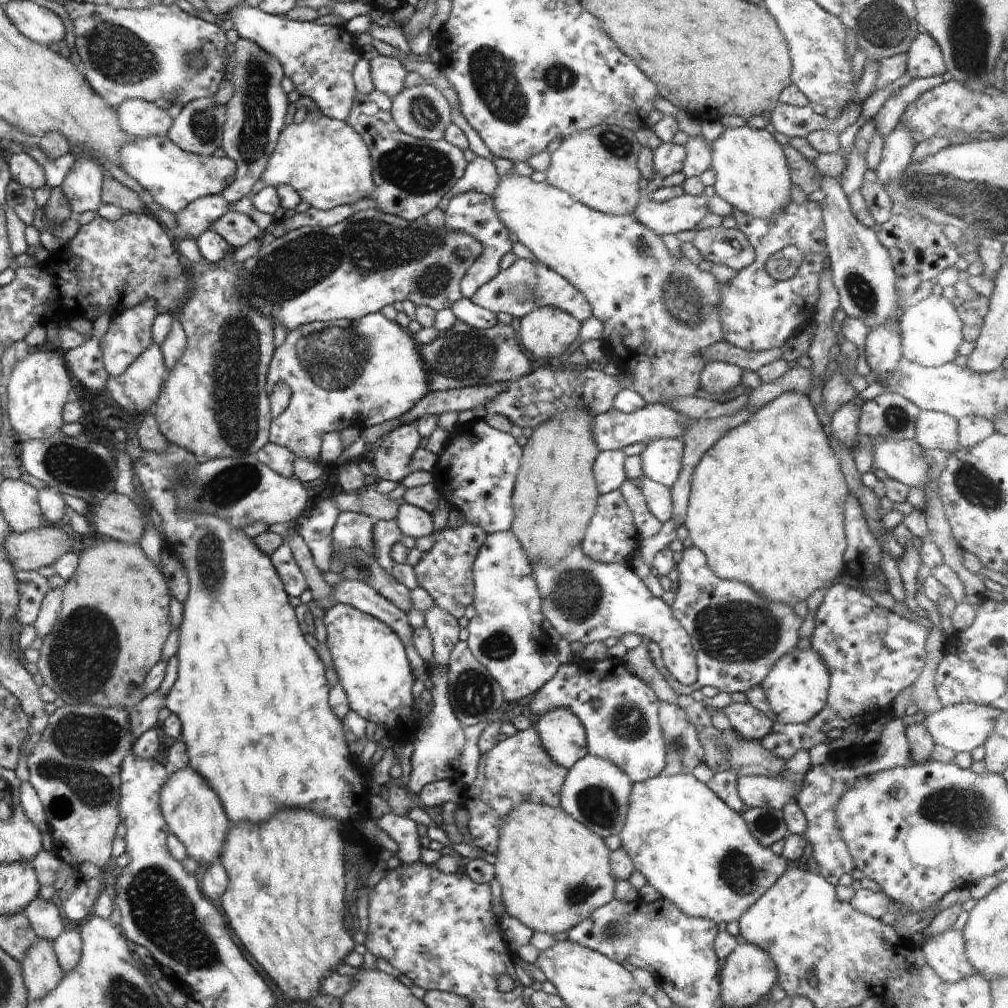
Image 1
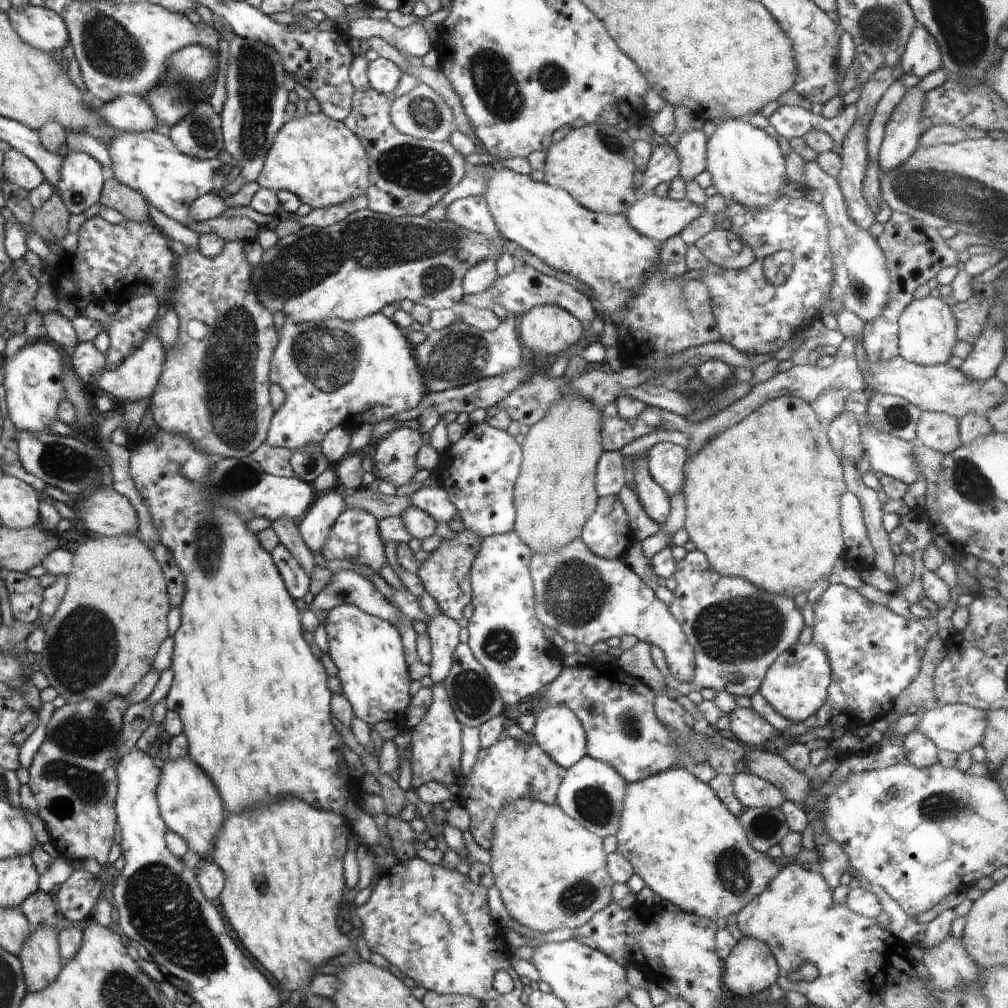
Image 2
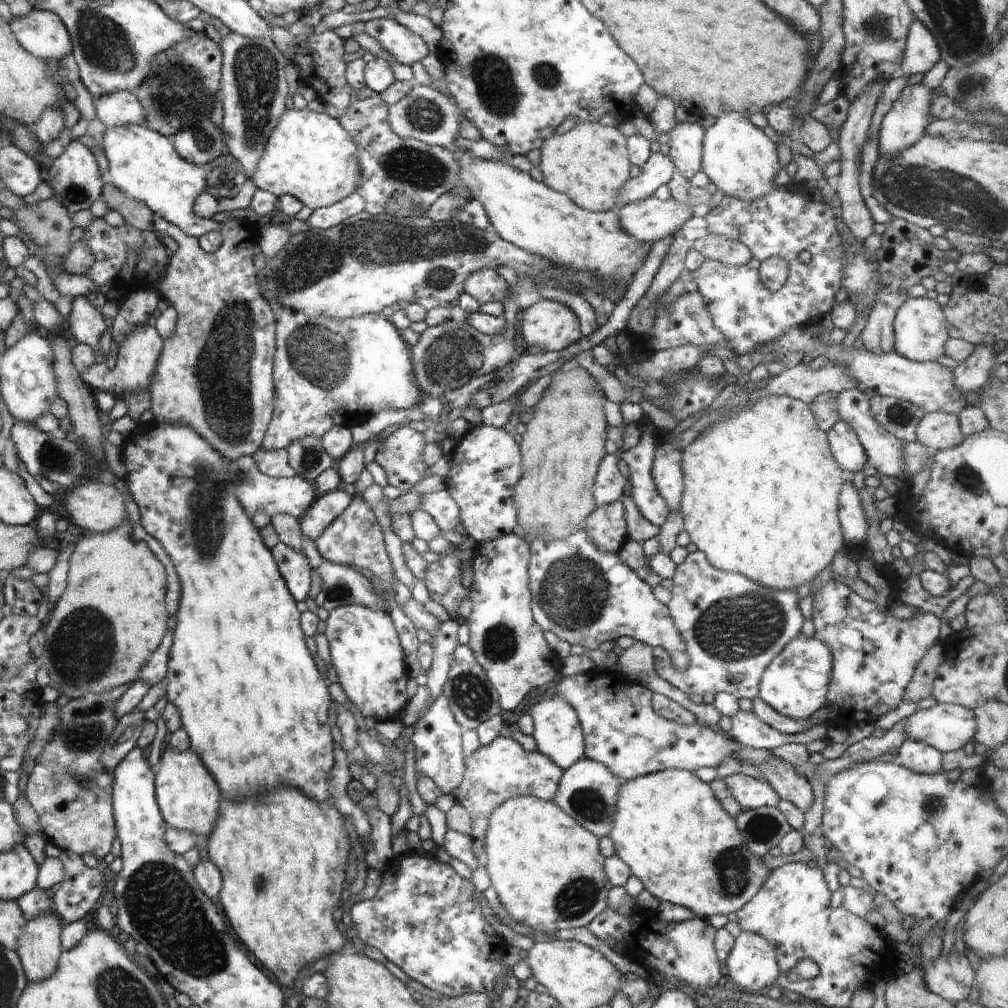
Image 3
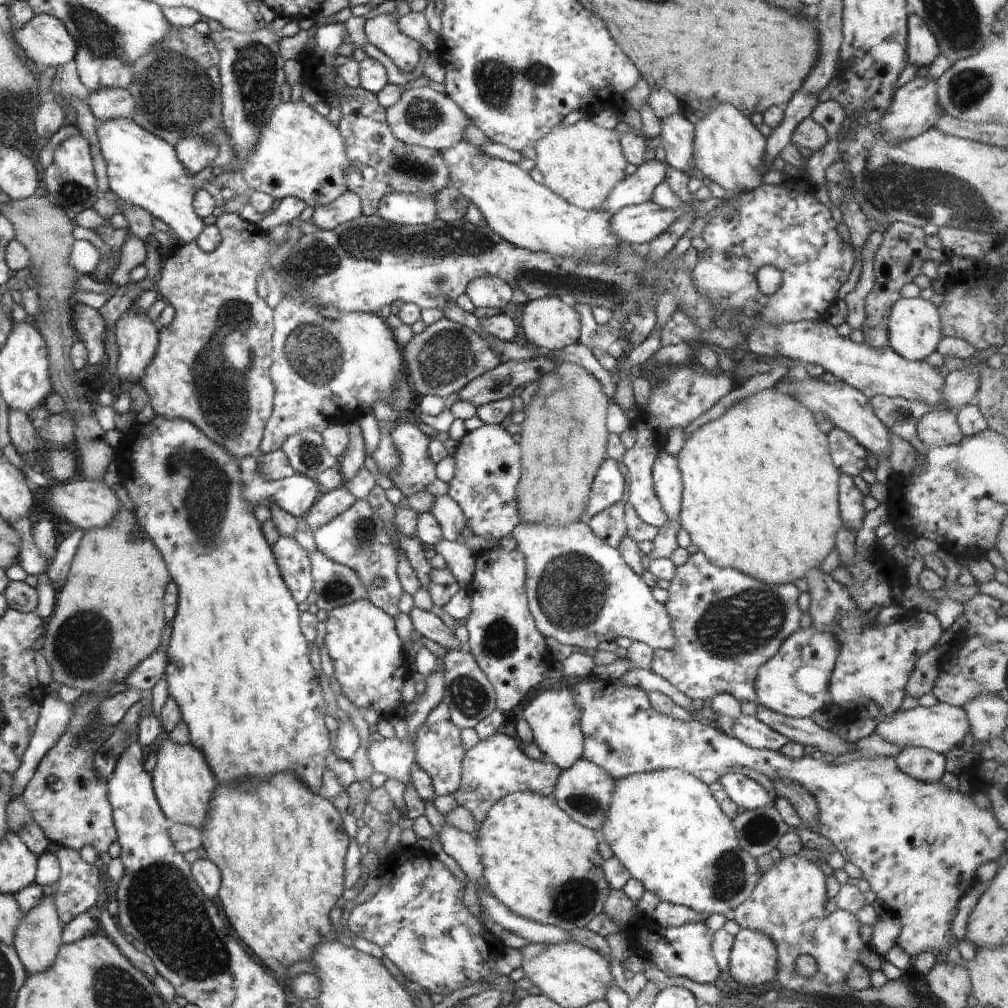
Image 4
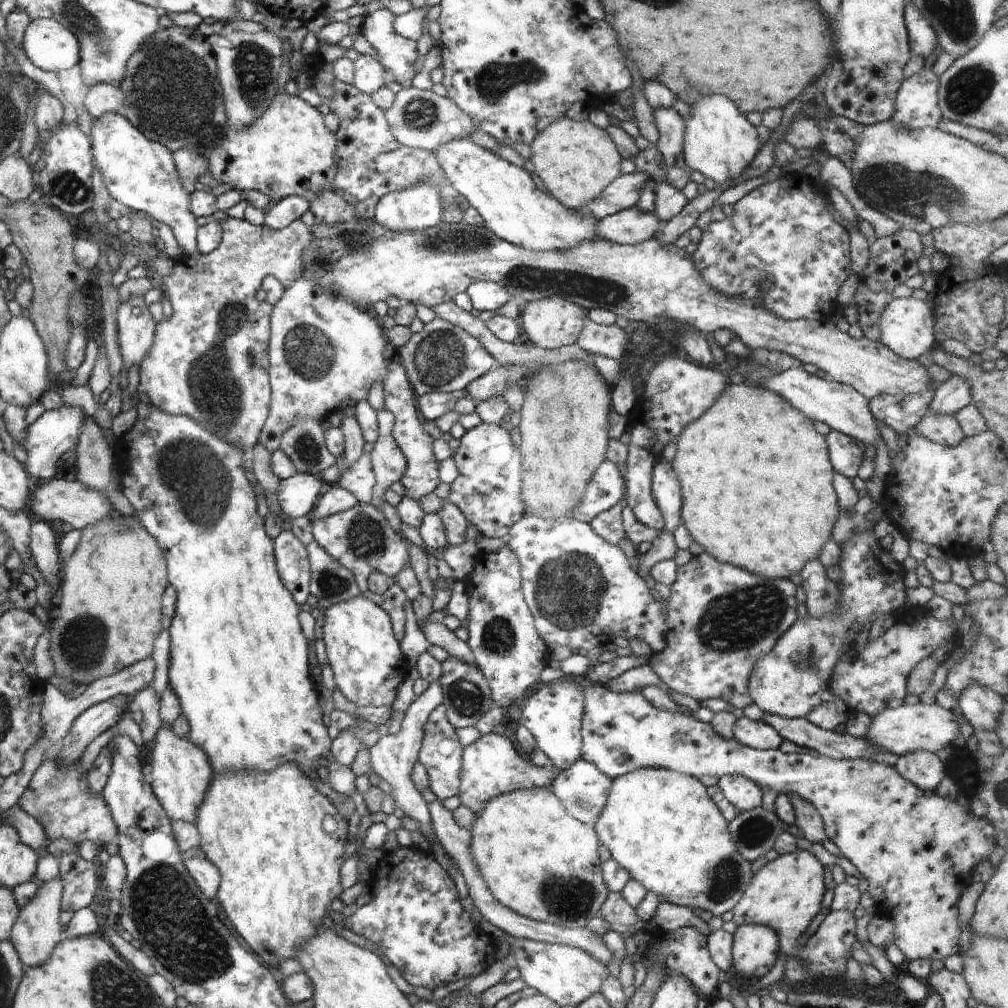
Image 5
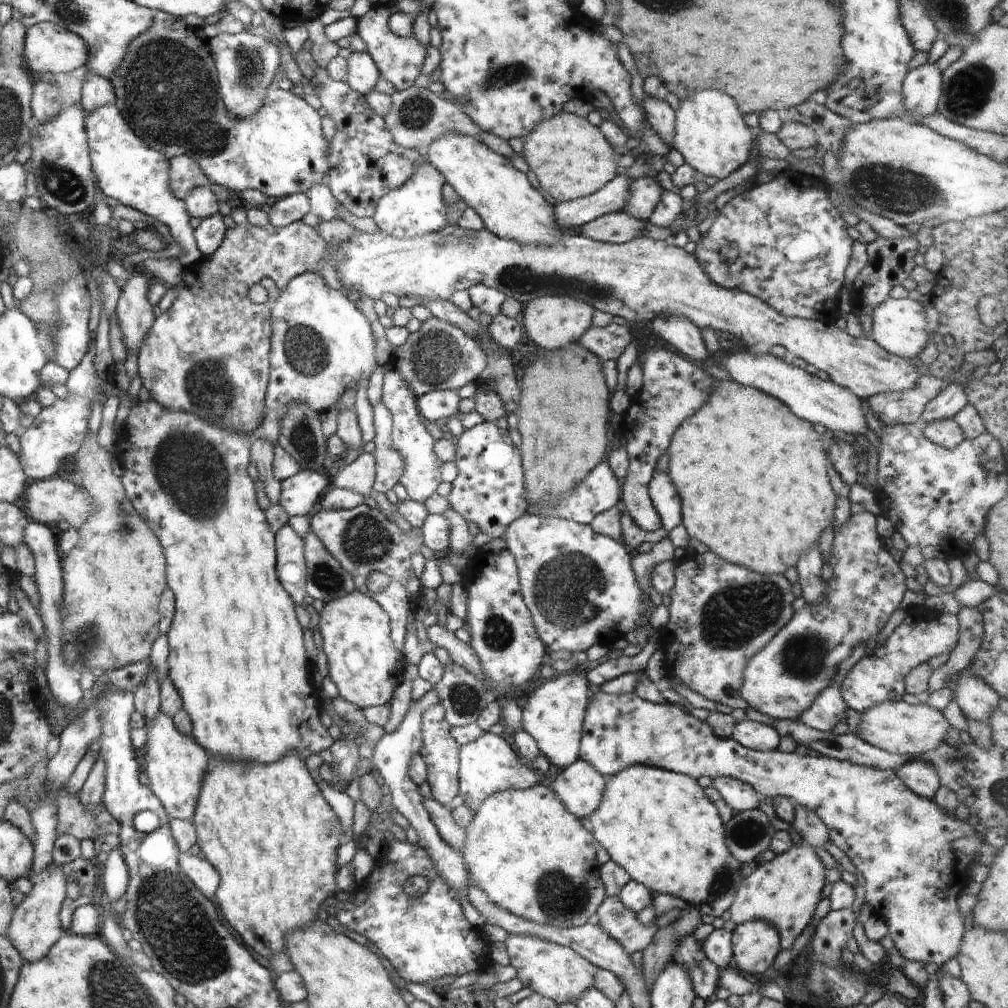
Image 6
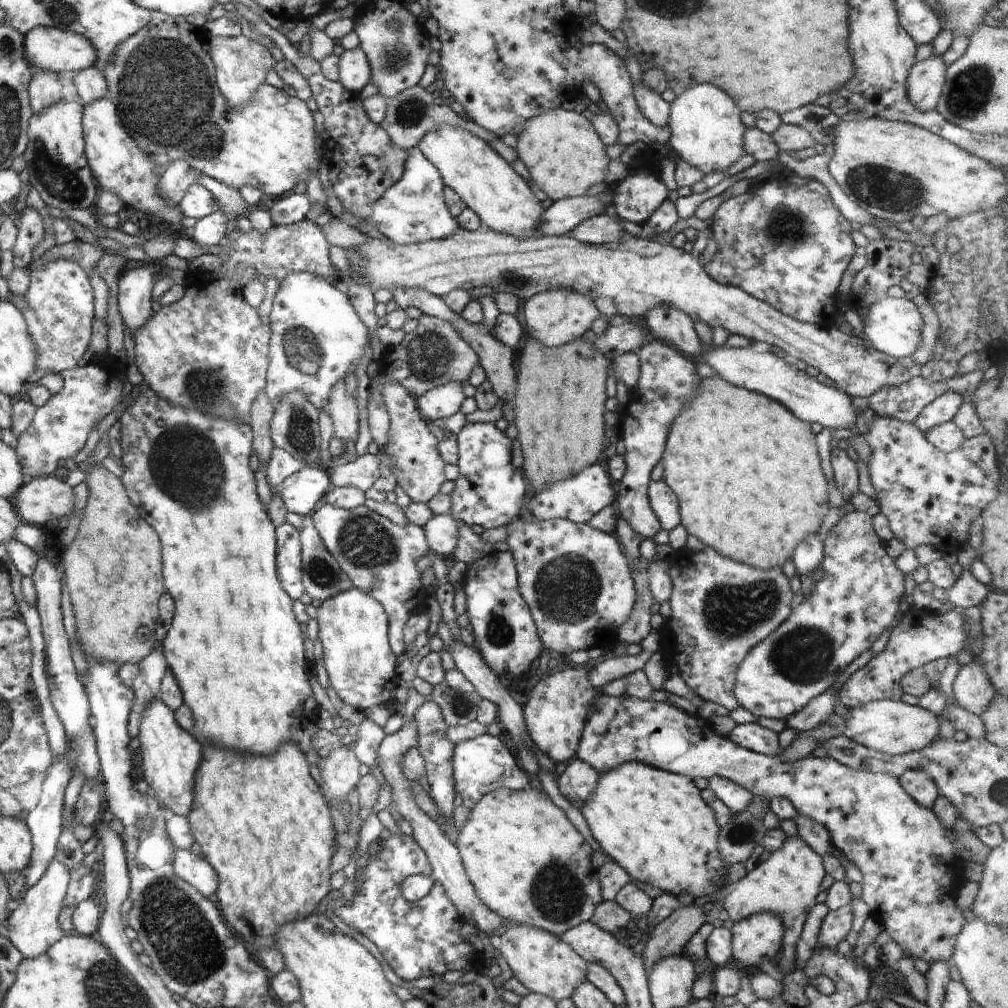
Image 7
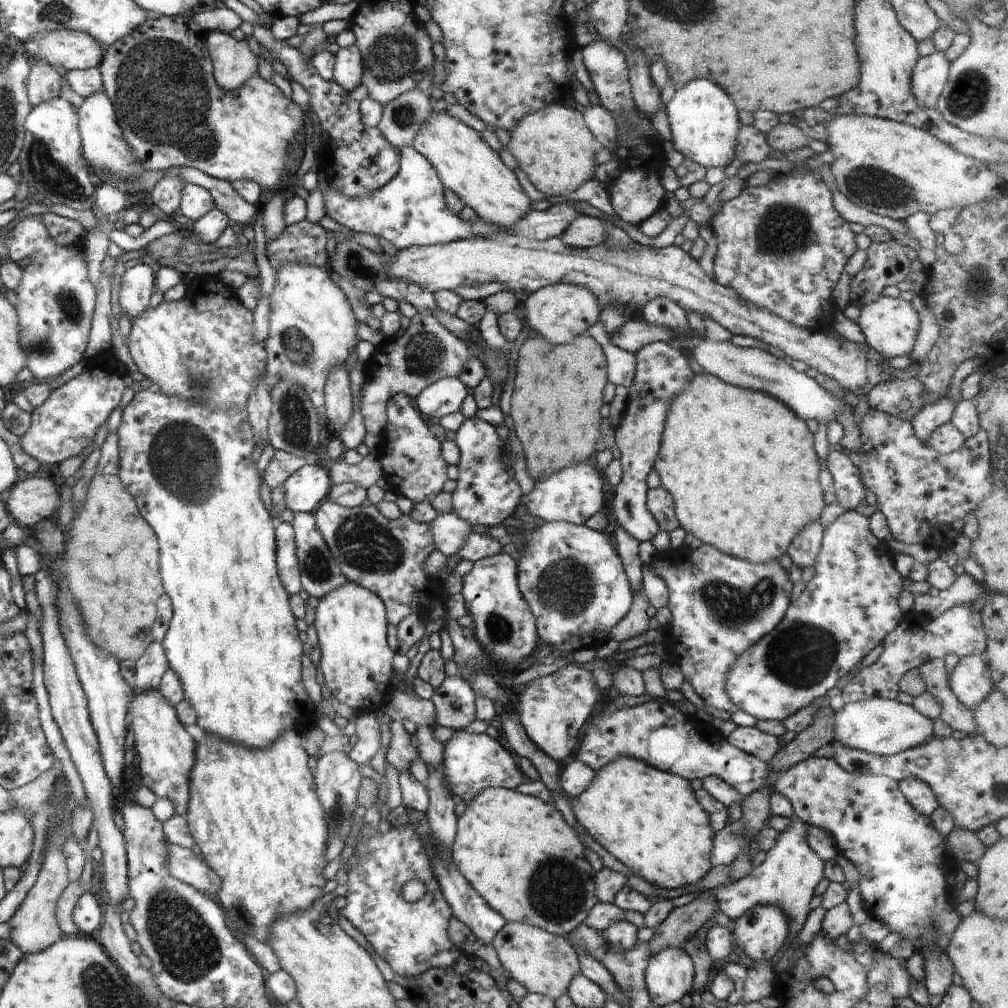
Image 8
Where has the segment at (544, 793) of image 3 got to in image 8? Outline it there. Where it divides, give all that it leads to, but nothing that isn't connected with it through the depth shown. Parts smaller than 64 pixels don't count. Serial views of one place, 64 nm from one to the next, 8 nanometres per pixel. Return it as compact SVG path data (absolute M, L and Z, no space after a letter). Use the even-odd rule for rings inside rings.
M466 730L454 731L454 736L444 743L444 768L441 771L450 792L459 796L466 804L484 788L515 789L524 780L523 773L518 770L510 752L507 752L497 740L485 733L473 734Z

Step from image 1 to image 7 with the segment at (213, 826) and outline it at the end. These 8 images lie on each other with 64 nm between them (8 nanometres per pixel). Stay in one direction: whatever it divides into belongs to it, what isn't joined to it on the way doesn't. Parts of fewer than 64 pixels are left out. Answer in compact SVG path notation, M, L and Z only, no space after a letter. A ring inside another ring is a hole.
M159 698L145 708L141 718L138 738L143 778L153 795L168 808L169 814L187 817L193 805L197 770L202 762L202 745L176 722L174 713Z

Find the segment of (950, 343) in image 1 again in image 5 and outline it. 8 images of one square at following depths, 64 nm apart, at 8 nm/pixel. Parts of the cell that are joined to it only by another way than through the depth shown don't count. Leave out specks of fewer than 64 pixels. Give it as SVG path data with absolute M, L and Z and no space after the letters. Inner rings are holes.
M898 297L892 299L881 313L879 329L882 344L905 359L920 358L928 354L937 344L935 340L935 313L921 299Z

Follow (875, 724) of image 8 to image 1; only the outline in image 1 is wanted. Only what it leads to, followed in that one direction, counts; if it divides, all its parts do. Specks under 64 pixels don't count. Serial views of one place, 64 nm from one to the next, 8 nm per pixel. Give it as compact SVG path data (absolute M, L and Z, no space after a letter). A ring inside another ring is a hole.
M971 703L956 704L953 706L939 707L935 712L926 713L924 728L932 736L936 745L948 748L955 753L971 752L975 748L984 745L990 736L996 718L1000 716L1000 710L988 706L980 706Z

